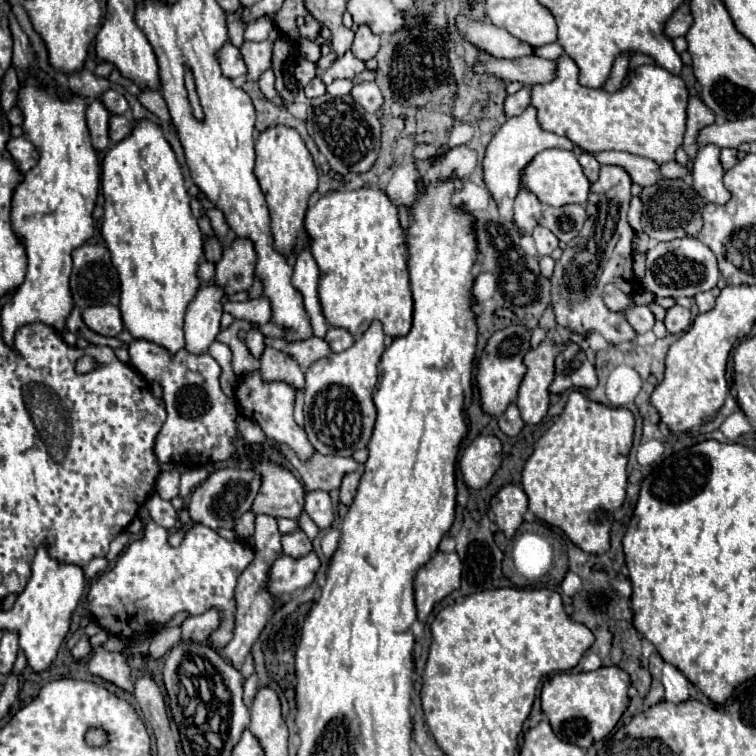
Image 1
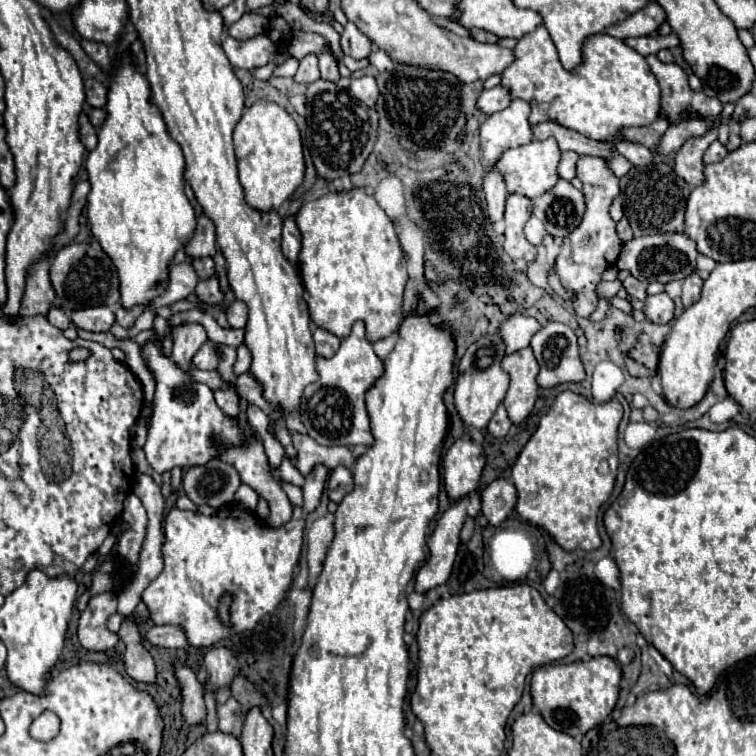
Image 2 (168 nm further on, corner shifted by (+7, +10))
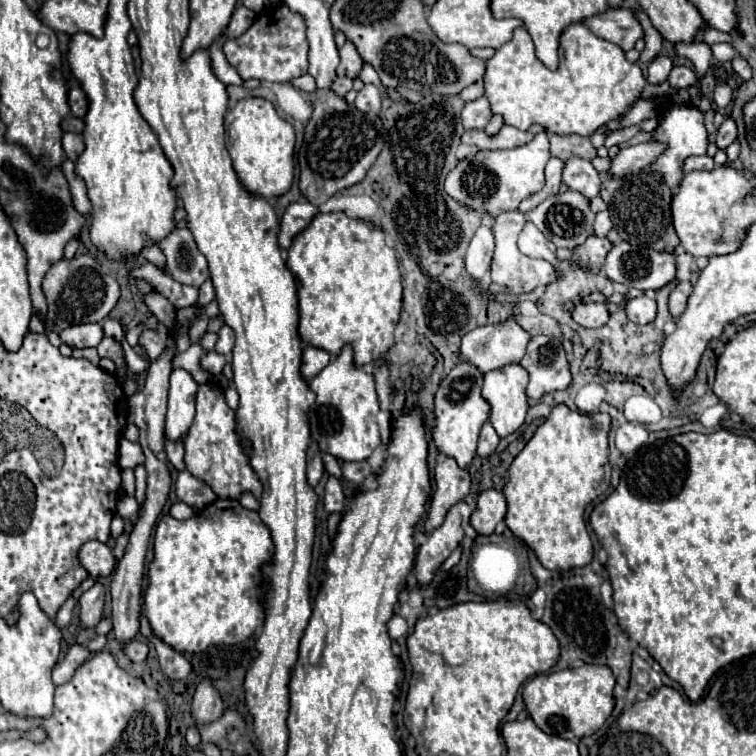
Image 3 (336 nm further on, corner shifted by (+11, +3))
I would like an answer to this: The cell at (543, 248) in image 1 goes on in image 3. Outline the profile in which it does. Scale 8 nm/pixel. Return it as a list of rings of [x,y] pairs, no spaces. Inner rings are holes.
[[[527,221],[527,225],[523,227],[523,231],[519,235],[519,249],[521,249],[521,253],[525,253],[529,257],[541,257],[547,261],[555,261],[555,255],[547,249],[545,235],[531,221]]]

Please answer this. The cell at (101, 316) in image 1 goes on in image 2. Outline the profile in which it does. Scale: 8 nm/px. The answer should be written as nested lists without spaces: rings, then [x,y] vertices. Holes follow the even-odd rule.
[[[107,306],[85,308],[85,310],[75,310],[71,316],[71,322],[77,328],[89,330],[89,332],[109,332],[109,328],[115,322],[115,314]]]

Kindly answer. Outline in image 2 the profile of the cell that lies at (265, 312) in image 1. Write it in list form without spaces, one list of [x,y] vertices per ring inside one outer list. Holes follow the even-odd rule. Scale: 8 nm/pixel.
[[[235,300],[227,310],[227,322],[231,328],[245,328],[247,324],[247,306],[239,300]]]

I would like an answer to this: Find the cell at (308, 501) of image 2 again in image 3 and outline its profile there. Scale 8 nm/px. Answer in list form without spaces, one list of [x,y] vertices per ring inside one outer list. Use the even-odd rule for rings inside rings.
[[[313,443],[307,451],[307,481],[311,487],[315,487],[319,483],[319,479],[323,477],[323,461],[319,455],[319,447],[317,443]]]

